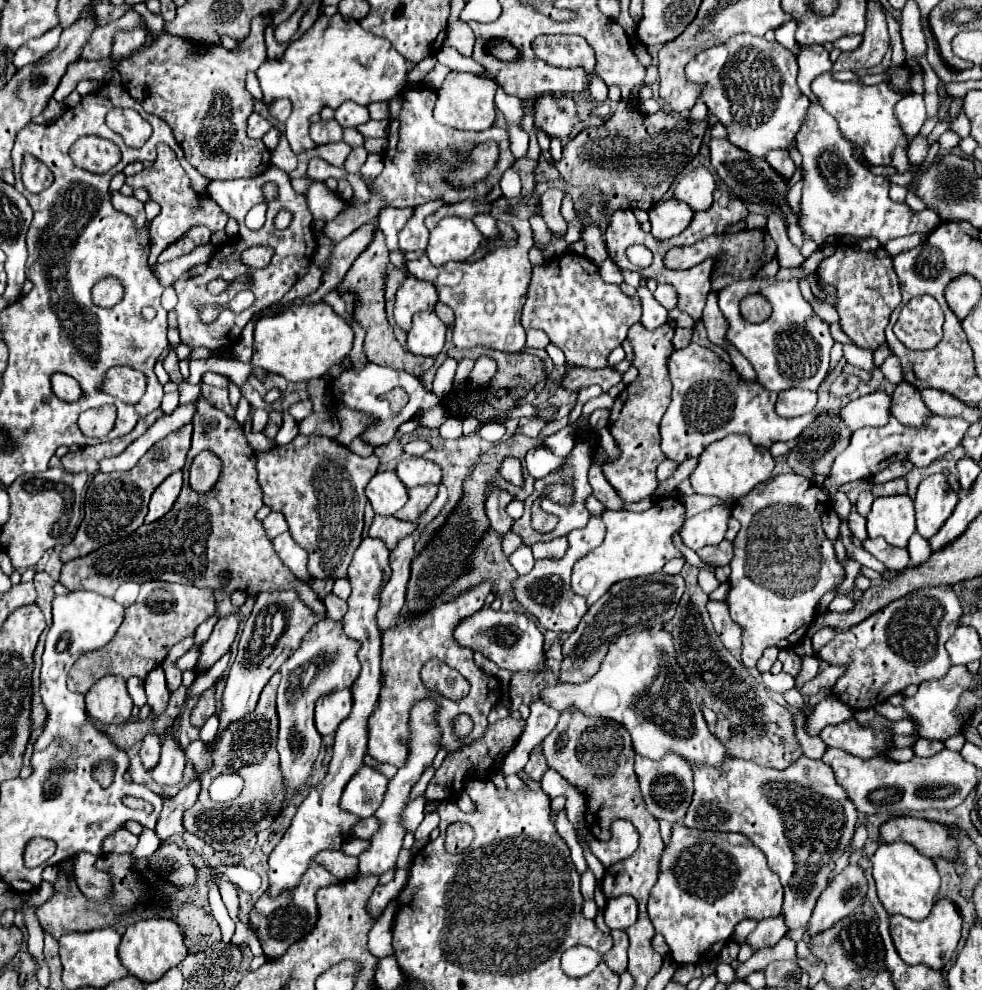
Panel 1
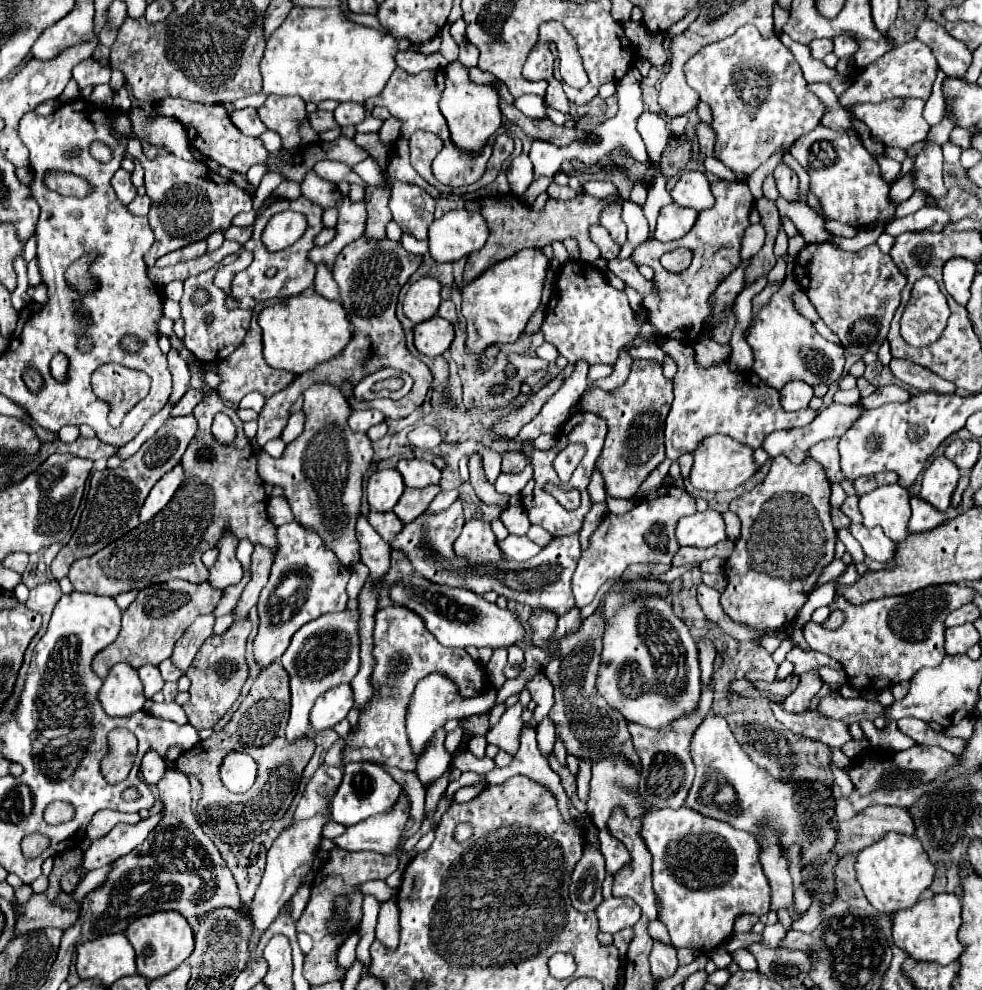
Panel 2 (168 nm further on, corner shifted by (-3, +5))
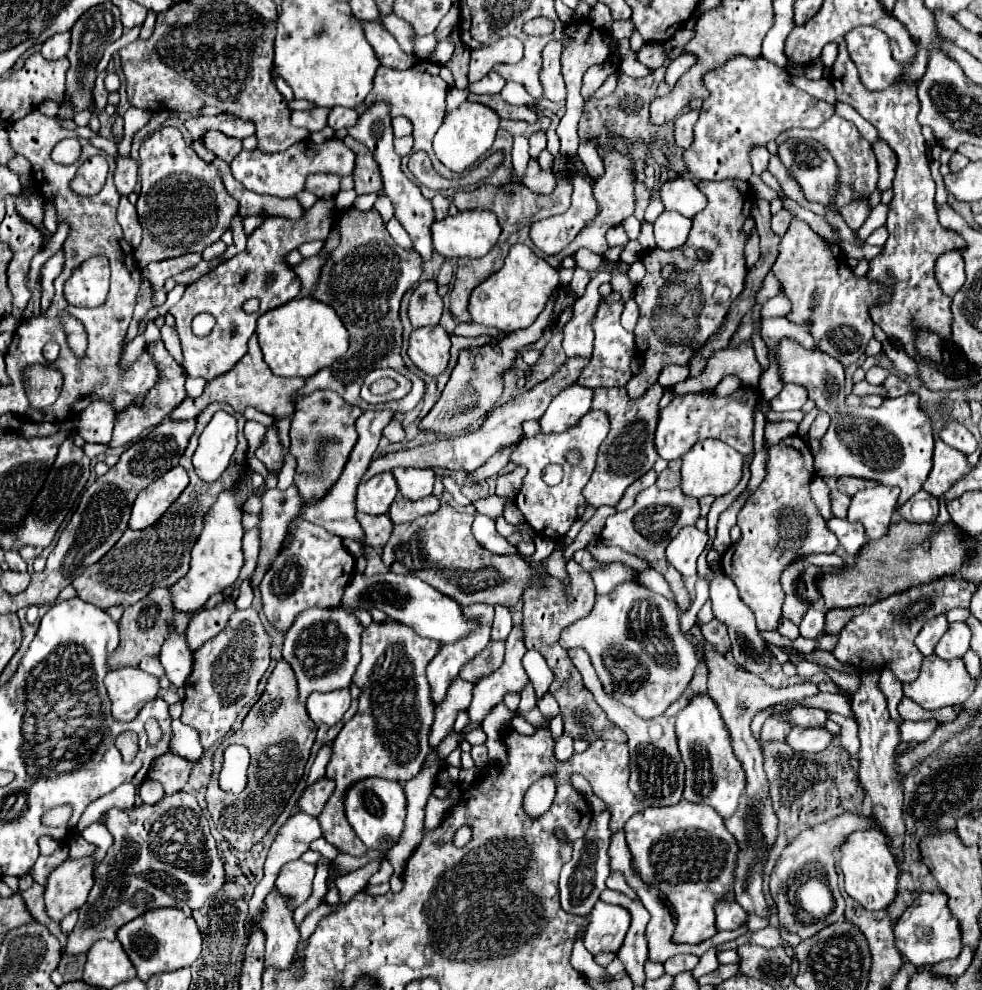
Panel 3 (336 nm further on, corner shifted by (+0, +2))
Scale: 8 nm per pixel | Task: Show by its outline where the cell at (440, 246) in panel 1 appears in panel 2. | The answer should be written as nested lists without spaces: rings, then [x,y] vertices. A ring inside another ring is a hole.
[[[449,211],[429,227],[429,253],[439,263],[453,263],[479,251],[489,237],[489,227],[479,213]]]

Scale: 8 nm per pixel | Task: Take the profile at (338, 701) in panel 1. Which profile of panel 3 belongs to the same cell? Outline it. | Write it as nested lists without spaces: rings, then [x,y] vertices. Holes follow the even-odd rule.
[[[332,690],[326,694],[314,694],[306,702],[306,710],[310,720],[320,726],[334,726],[340,722],[344,712],[350,708],[350,692],[348,690]]]

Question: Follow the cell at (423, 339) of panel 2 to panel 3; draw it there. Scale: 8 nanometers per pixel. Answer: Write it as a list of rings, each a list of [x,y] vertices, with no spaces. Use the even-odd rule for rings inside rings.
[[[436,324],[426,328],[416,328],[410,334],[408,356],[416,368],[430,376],[438,376],[446,370],[450,360],[450,336],[448,332]]]

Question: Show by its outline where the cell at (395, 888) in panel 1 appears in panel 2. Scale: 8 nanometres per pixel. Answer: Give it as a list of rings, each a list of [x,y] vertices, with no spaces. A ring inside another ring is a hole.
[[[355,933],[337,951],[337,963],[341,963],[341,967],[345,967],[345,971],[355,963],[355,947],[357,947],[357,941],[359,941],[359,935]]]

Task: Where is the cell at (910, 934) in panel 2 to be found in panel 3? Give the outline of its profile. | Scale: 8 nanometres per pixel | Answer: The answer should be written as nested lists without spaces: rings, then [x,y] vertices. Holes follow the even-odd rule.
[[[944,892],[920,894],[916,904],[898,920],[894,928],[894,942],[902,958],[912,962],[916,968],[932,966],[940,960],[956,958],[962,950],[962,944],[960,944],[958,922],[950,914],[950,908],[948,908],[948,896]]]

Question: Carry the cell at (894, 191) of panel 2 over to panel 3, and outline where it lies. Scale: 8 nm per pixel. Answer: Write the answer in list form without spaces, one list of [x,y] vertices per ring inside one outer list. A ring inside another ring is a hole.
[[[878,204],[878,206],[874,206],[872,208],[872,214],[868,216],[868,220],[864,222],[864,226],[860,228],[860,230],[856,230],[856,236],[860,238],[860,240],[866,240],[876,228],[880,228],[880,226],[884,226],[886,224],[886,218],[888,218],[888,204]]]

